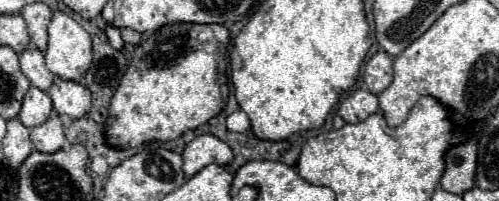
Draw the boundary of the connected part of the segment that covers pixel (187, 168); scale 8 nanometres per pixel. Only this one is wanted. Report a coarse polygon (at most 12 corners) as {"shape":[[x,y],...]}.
{"shape":[[212,134],[186,144],[184,174],[190,178],[208,164],[226,166],[232,150]]}

